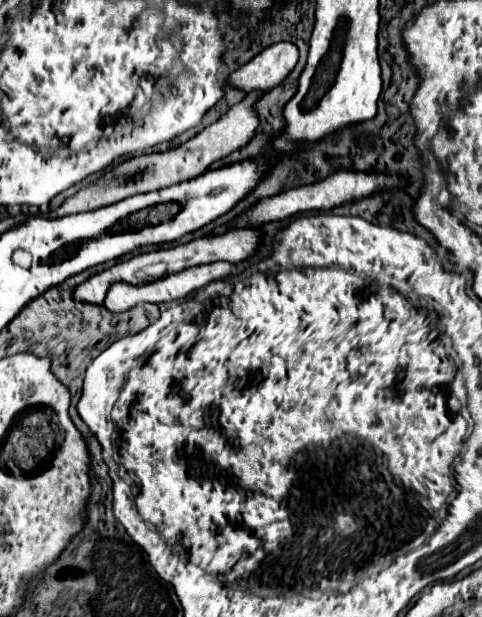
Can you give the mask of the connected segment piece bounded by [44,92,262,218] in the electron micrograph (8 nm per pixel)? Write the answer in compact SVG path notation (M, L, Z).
M250 92L240 104L232 106L220 120L216 120L214 124L210 124L208 128L198 132L194 138L190 138L188 142L184 142L176 148L170 148L166 152L150 152L150 154L134 156L124 162L108 166L106 170L94 174L92 180L84 188L80 188L74 196L66 198L56 210L50 210L48 214L44 214L44 218L60 218L60 216L68 216L68 214L90 212L90 210L120 202L124 198L130 198L130 196L136 196L142 192L160 190L164 186L172 186L178 182L192 180L194 176L200 176L202 172L208 170L208 166L212 162L228 156L230 152L242 148L244 144L248 144L248 140L254 136L254 132L258 128L258 116L256 116L252 104L260 96L262 96L262 92Z

